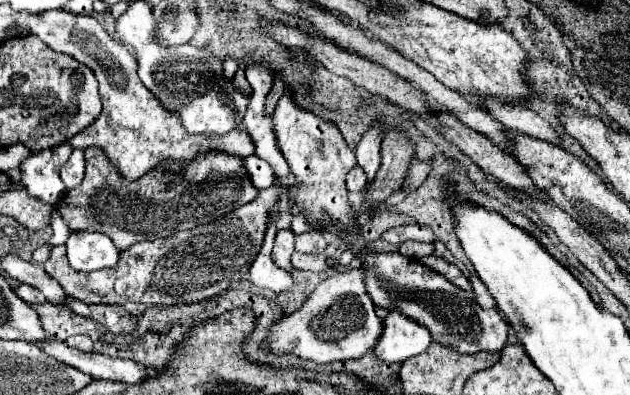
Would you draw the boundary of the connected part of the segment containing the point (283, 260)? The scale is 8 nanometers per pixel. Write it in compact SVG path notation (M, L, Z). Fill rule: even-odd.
M279 230L275 236L275 246L273 246L273 262L289 273L296 270L289 260L293 254L293 242L295 242L295 234L291 230Z

